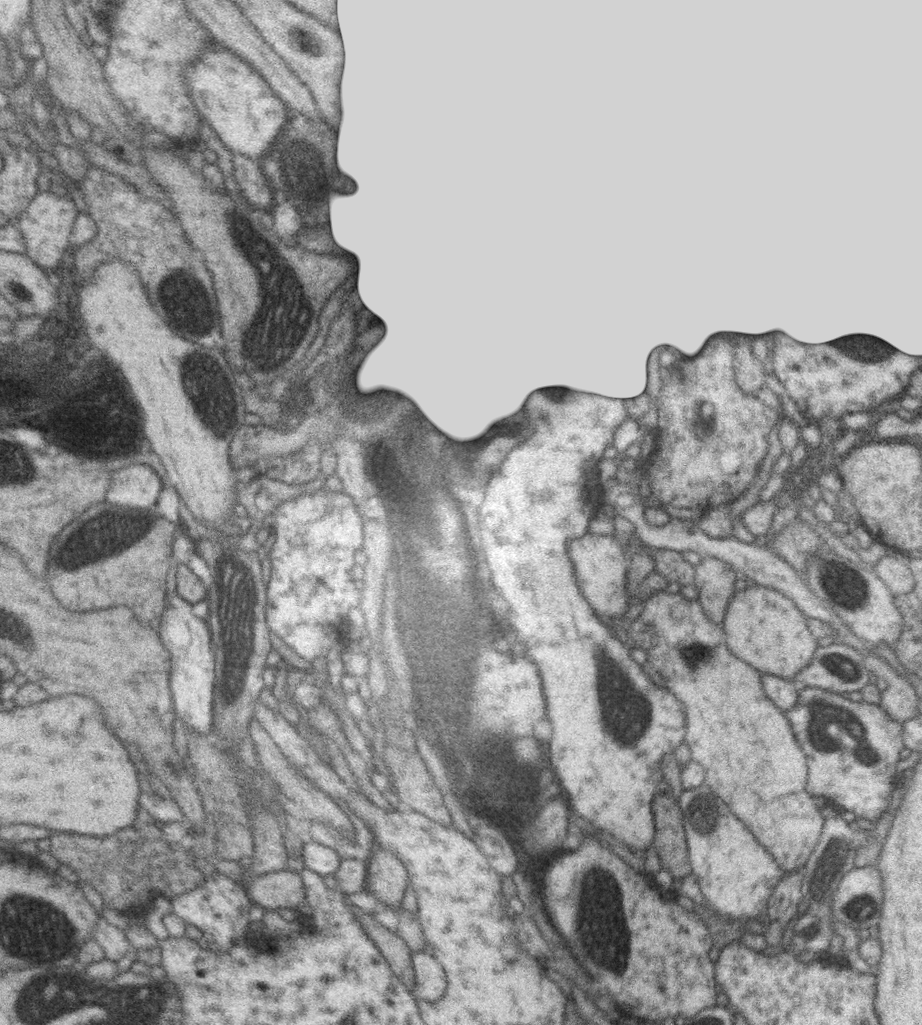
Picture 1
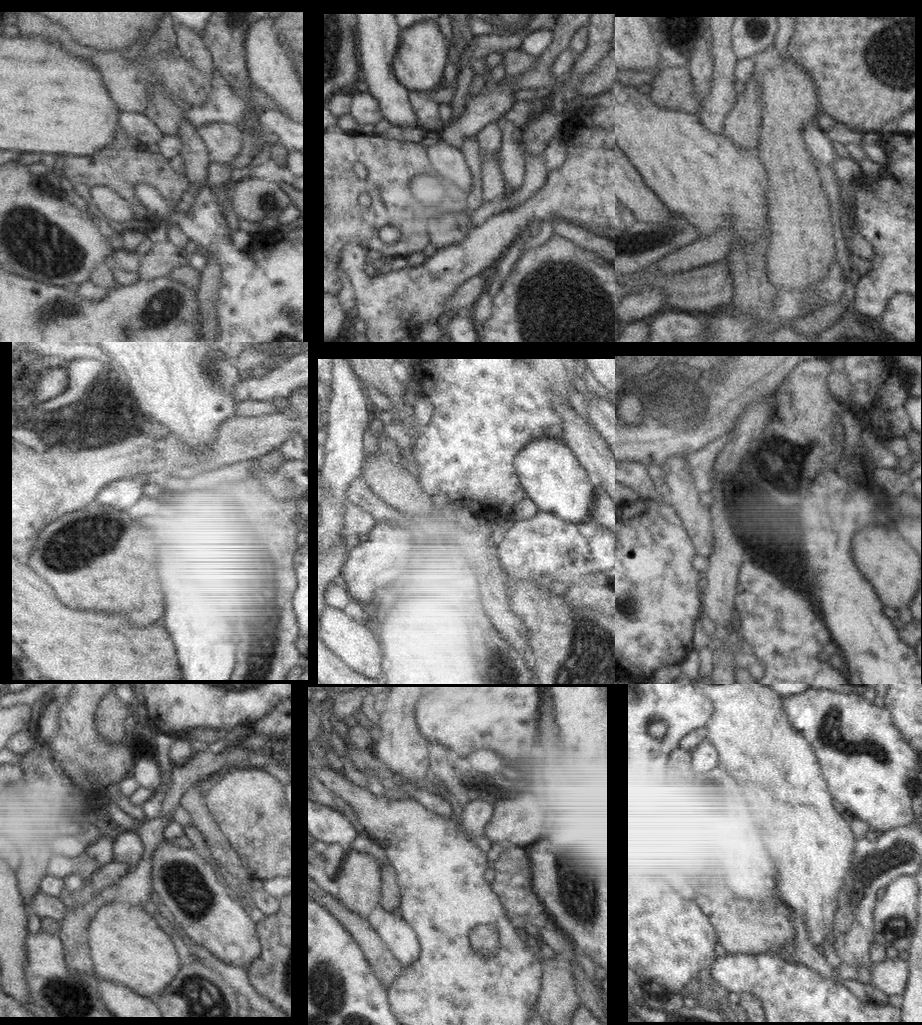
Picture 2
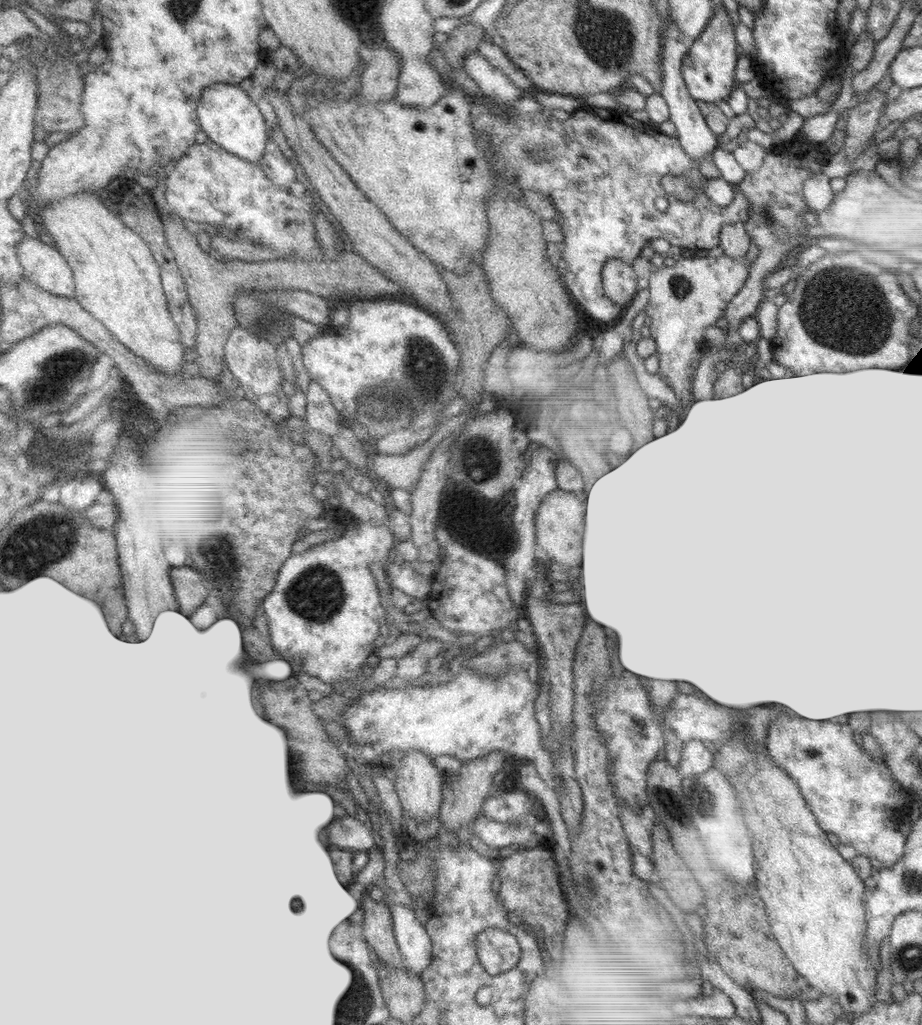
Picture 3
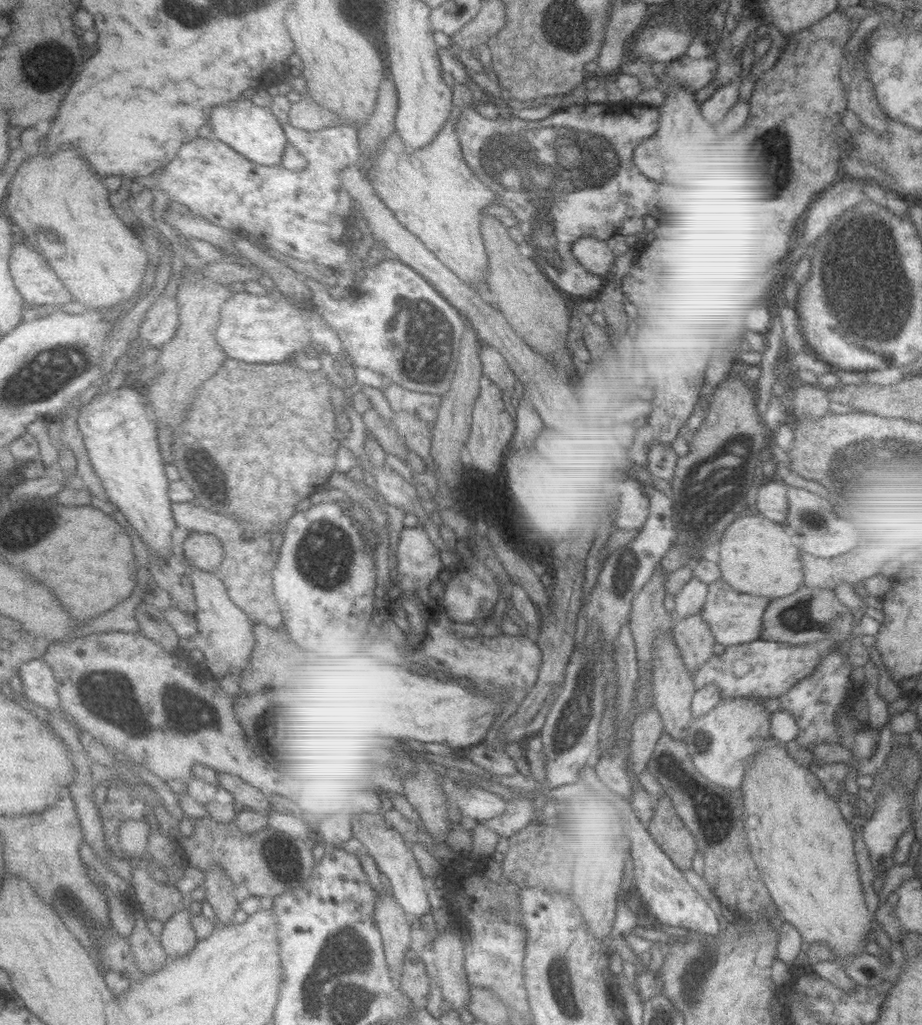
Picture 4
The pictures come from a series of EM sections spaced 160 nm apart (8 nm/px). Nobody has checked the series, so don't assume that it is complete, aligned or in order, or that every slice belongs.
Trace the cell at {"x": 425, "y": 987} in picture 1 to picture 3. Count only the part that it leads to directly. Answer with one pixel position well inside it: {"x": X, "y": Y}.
{"x": 412, "y": 939}

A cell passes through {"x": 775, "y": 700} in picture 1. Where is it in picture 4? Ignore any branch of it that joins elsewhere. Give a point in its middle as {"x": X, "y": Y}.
{"x": 736, "y": 618}

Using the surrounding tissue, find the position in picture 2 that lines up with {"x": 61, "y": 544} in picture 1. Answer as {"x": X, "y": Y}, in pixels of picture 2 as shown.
{"x": 60, "y": 538}

